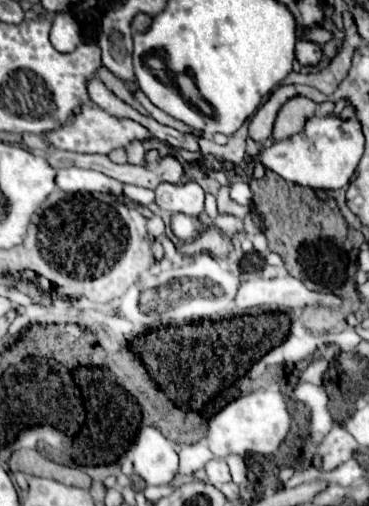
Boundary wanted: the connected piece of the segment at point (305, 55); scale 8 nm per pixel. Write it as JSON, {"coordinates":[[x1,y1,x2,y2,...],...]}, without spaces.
{"coordinates":[[301,39,295,45,295,59,307,67,307,65,317,65,323,59,323,47,315,41,309,39]]}

